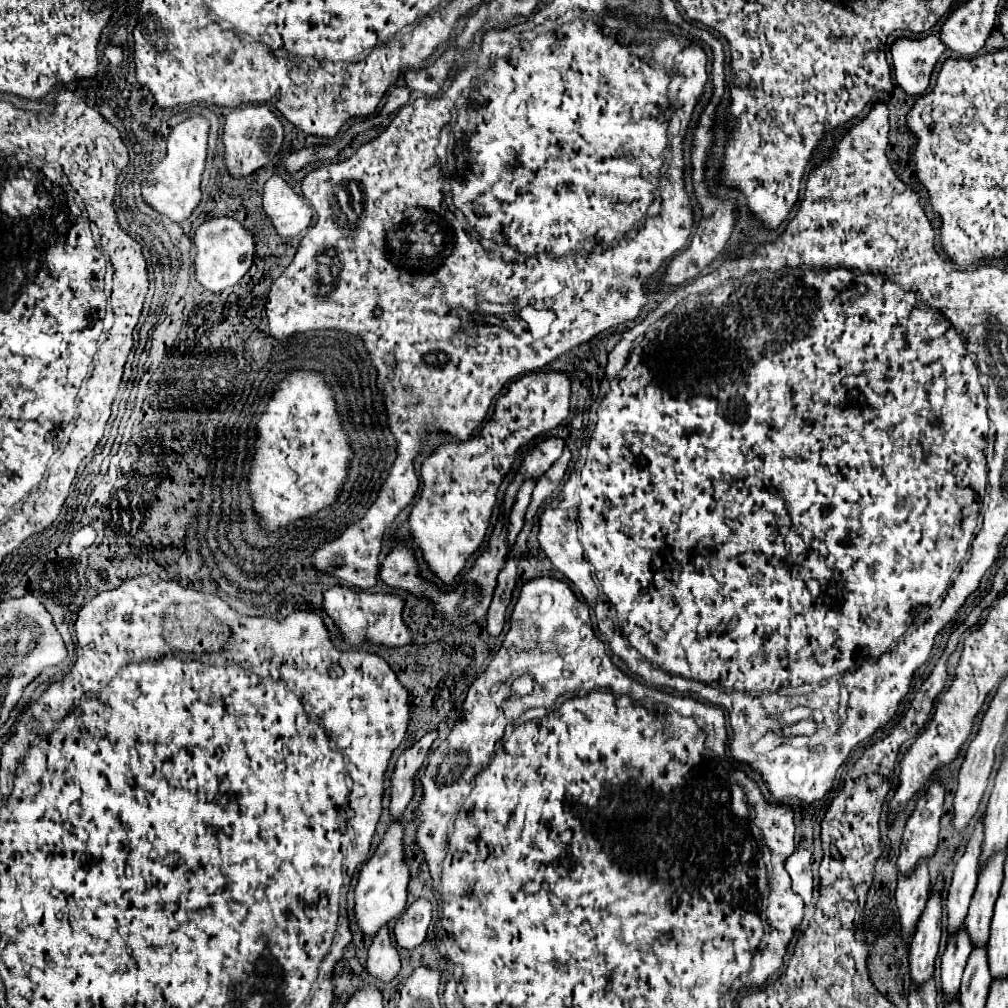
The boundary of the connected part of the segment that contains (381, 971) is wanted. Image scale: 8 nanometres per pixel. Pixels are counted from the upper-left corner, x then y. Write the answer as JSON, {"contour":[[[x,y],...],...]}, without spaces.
{"contour":[[[388,924],[378,930],[372,946],[368,948],[368,974],[380,984],[388,984],[400,970],[400,956]]]}

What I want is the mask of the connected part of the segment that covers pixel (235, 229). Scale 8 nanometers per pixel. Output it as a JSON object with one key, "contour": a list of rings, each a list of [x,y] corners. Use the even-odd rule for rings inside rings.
{"contour":[[[220,216],[198,226],[196,230],[196,278],[198,282],[214,293],[222,292],[228,286],[240,282],[254,262],[254,232],[244,228],[236,218]]]}

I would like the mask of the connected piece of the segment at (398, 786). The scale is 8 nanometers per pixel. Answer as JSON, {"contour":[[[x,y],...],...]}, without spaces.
{"contour":[[[428,732],[426,736],[422,736],[414,746],[410,746],[408,750],[402,752],[402,756],[396,762],[396,768],[392,772],[392,804],[390,804],[390,812],[394,818],[398,818],[404,808],[410,804],[410,800],[416,794],[416,772],[422,768],[432,742],[436,740],[438,732]]]}

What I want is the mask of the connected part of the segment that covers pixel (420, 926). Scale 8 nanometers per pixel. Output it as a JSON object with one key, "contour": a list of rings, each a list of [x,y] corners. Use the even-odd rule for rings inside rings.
{"contour":[[[420,898],[412,902],[396,920],[396,926],[394,926],[394,936],[398,946],[402,948],[420,946],[426,938],[430,918],[432,918],[432,904],[428,900]]]}

